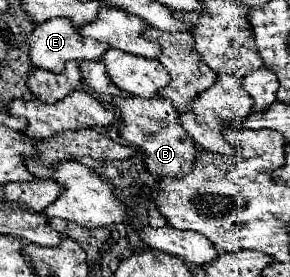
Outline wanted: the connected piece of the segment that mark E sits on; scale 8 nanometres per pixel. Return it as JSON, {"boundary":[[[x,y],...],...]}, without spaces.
{"boundary":[[[49,19],[45,23],[35,25],[31,35],[27,37],[29,45],[29,63],[37,69],[45,69],[51,73],[61,73],[67,61],[79,61],[79,59],[101,59],[107,51],[103,45],[97,45],[97,41],[89,37],[81,37],[77,33],[77,25],[73,25],[69,19]]]}

